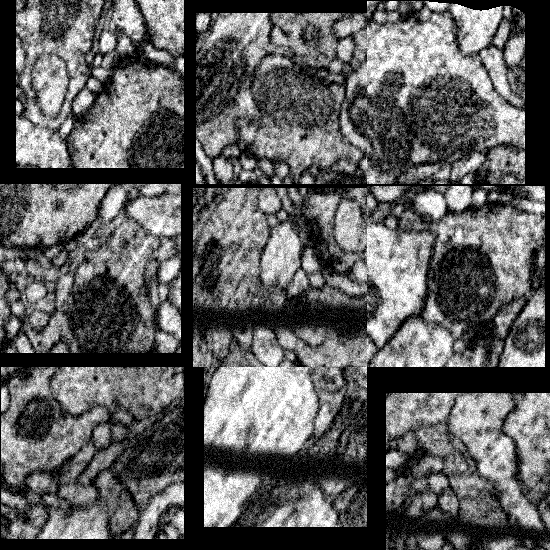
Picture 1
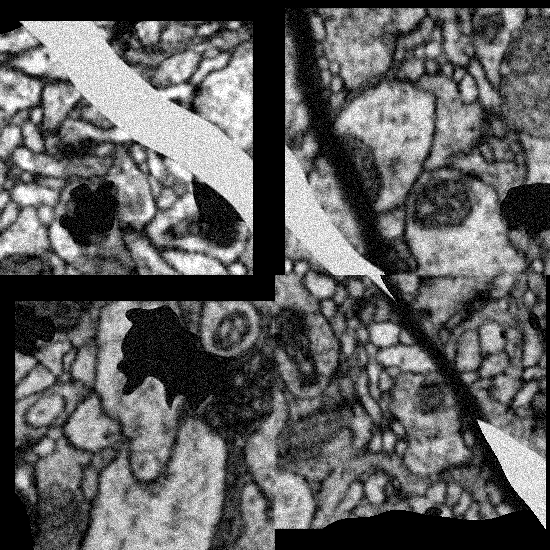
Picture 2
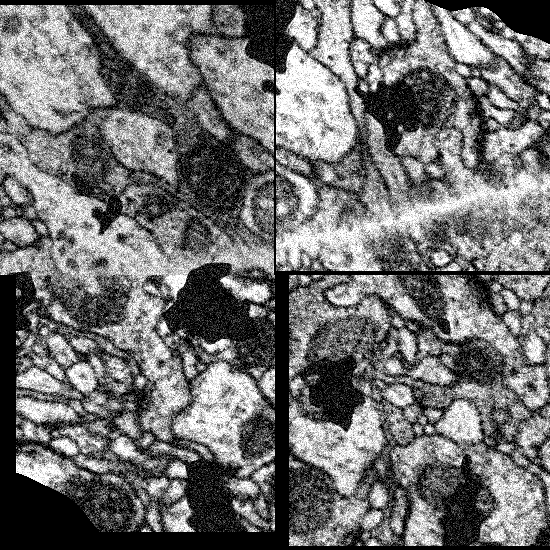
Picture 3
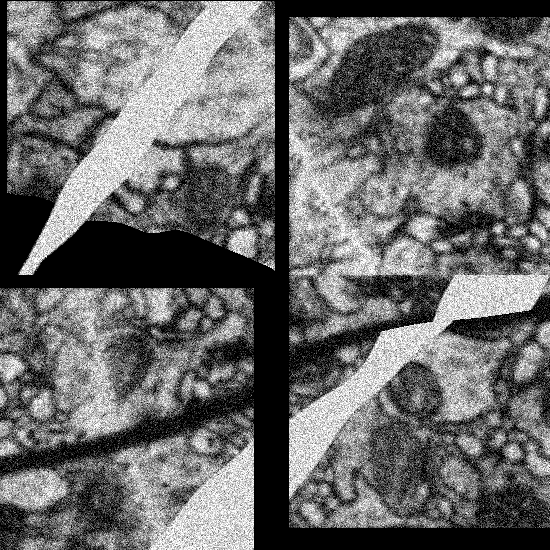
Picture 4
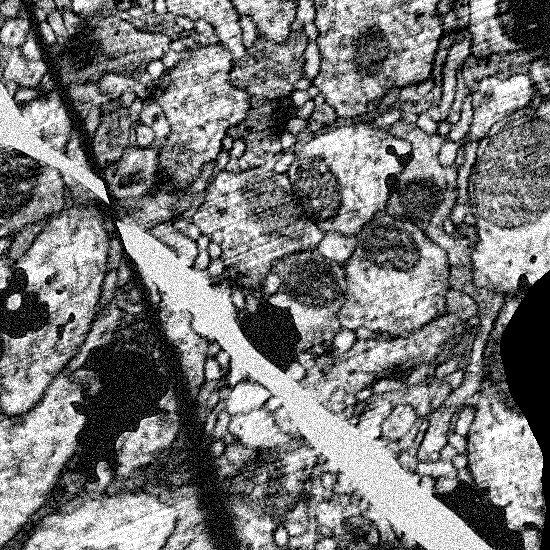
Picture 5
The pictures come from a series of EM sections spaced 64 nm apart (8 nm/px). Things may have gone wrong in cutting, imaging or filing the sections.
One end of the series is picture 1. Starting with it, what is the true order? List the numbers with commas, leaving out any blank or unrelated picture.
1, 4, 3, 5, 2

